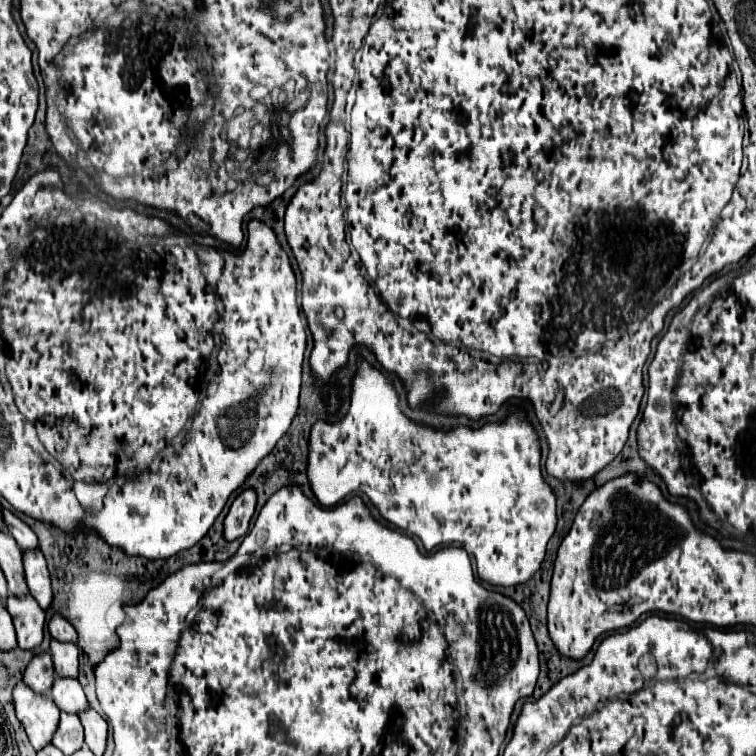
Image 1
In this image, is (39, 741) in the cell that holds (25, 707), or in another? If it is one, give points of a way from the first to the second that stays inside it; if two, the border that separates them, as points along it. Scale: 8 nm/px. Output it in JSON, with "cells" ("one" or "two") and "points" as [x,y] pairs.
{"cells":"one","points":[[37,724]]}

